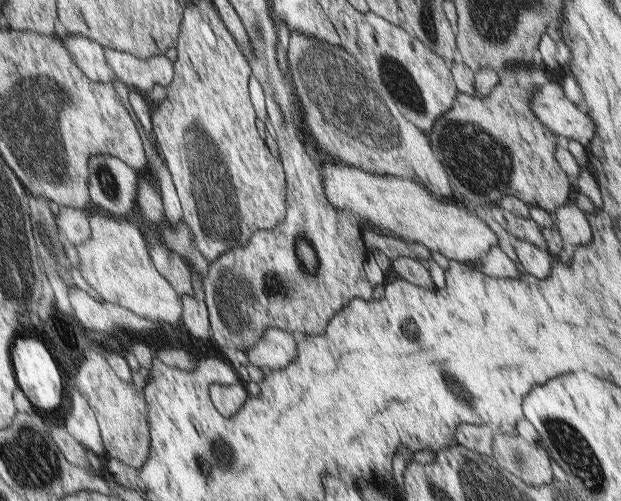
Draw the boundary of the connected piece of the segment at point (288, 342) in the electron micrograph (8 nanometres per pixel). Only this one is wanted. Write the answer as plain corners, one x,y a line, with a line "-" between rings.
272,327
261,343
251,353
250,361
265,374
286,368
298,356
299,348
294,333

